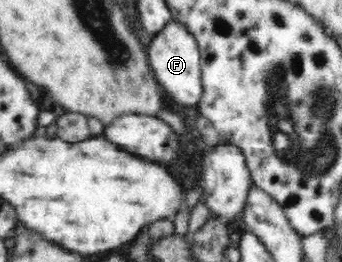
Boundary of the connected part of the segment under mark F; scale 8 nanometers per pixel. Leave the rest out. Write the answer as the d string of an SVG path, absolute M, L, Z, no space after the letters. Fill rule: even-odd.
M172 20L162 31L154 34L148 48L148 62L164 94L170 95L179 105L197 106L204 91L201 79L200 48L195 36L184 25Z

